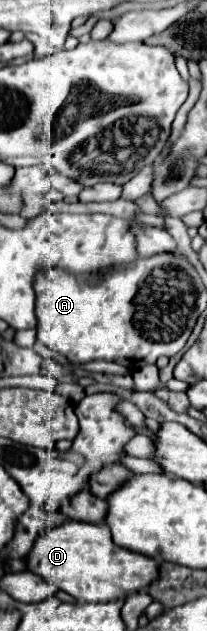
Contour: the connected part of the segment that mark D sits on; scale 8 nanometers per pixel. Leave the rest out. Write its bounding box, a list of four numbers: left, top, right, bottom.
[26,520,158,602]

